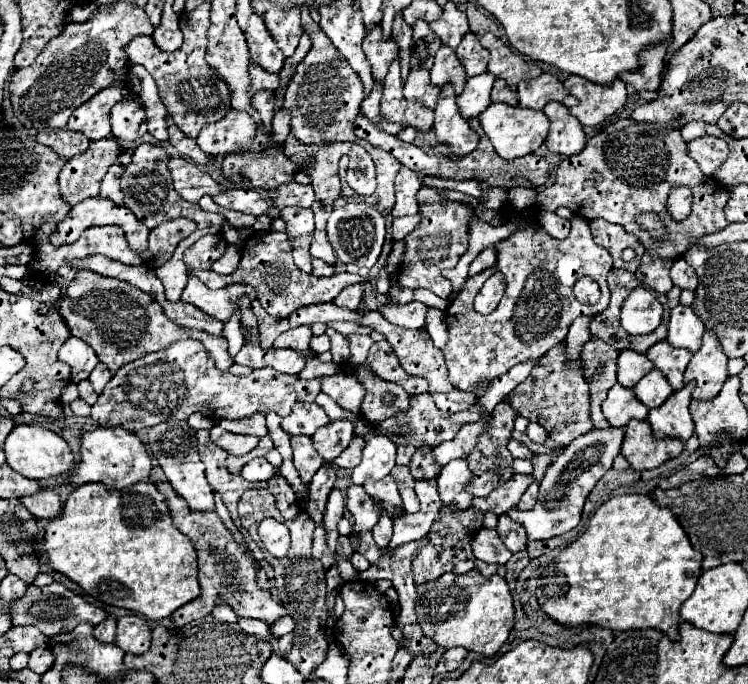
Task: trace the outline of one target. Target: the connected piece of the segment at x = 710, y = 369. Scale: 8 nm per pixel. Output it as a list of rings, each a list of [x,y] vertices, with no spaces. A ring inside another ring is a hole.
[[[706,329],[702,337],[702,347],[694,353],[684,371],[684,381],[696,383],[694,387],[696,399],[712,399],[716,397],[716,393],[720,393],[722,383],[728,377],[726,363],[728,357],[722,351],[718,337],[712,333],[712,329]]]

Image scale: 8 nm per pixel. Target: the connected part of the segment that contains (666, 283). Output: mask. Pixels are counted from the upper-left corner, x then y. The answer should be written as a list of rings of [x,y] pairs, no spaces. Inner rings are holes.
[[[646,253],[642,257],[642,265],[636,271],[636,277],[650,289],[658,293],[668,293],[672,289],[672,281],[668,277],[670,267],[672,267],[672,261],[660,261]]]

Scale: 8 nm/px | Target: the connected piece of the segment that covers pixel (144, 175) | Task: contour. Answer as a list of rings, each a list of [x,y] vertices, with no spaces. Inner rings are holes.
[[[152,143],[138,145],[134,155],[132,155],[132,163],[128,165],[128,169],[122,175],[120,187],[122,187],[122,193],[124,193],[124,205],[128,209],[132,209],[132,213],[136,213],[136,217],[146,227],[156,227],[158,223],[168,221],[168,219],[176,219],[176,217],[188,217],[188,219],[198,221],[198,227],[202,230],[197,229],[190,236],[183,239],[174,252],[175,256],[182,257],[186,249],[203,236],[203,231],[208,233],[208,235],[218,235],[222,231],[222,225],[224,225],[226,219],[224,219],[222,213],[208,213],[198,203],[184,201],[174,191],[172,175],[170,175],[170,169],[168,169],[168,161],[170,161],[170,155],[164,151],[164,147],[152,145]],[[166,191],[172,191],[172,195],[166,193]]]

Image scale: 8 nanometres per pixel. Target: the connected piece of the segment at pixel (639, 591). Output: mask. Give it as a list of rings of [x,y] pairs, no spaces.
[[[618,495],[600,505],[582,537],[544,567],[544,577],[538,579],[536,597],[544,613],[568,627],[580,623],[596,623],[612,631],[656,627],[676,641],[682,601],[692,595],[700,573],[700,551],[692,547],[668,505],[656,505],[656,499],[650,495]]]

